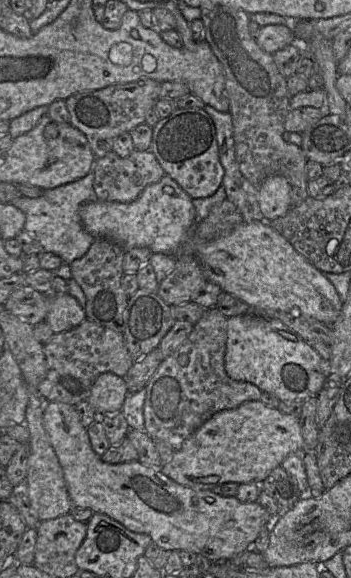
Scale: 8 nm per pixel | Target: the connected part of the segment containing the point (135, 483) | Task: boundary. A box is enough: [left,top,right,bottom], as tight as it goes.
[44,402,274,562]

